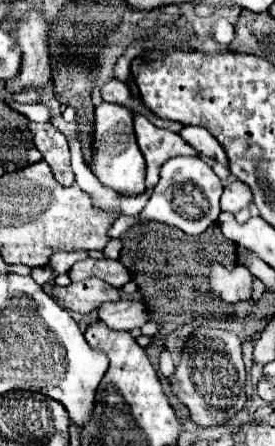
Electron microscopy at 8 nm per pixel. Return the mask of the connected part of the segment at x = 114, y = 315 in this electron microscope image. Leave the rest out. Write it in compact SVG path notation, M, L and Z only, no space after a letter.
M118 300L106 302L98 308L98 318L112 330L142 328L150 316L144 300Z

